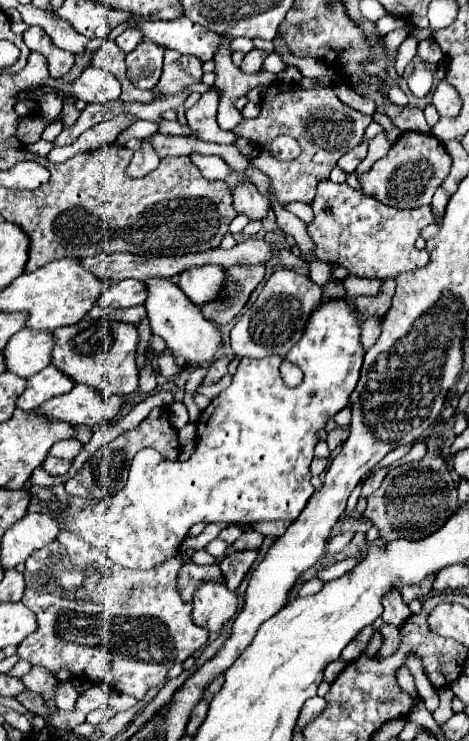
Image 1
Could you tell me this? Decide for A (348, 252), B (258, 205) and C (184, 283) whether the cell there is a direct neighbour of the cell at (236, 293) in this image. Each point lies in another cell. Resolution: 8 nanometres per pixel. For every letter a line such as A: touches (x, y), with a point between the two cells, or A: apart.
A: apart
B: apart
C: touches (222, 292)

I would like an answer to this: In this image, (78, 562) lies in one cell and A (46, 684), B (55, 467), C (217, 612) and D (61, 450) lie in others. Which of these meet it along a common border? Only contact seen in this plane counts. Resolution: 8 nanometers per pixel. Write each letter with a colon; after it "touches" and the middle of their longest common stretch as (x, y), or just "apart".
A: touches (46, 669)
B: apart
C: touches (197, 623)
D: apart

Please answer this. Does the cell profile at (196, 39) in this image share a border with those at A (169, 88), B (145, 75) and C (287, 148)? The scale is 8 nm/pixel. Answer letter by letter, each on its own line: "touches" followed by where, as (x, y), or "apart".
A: touches (185, 53)
B: touches (155, 42)
C: apart

